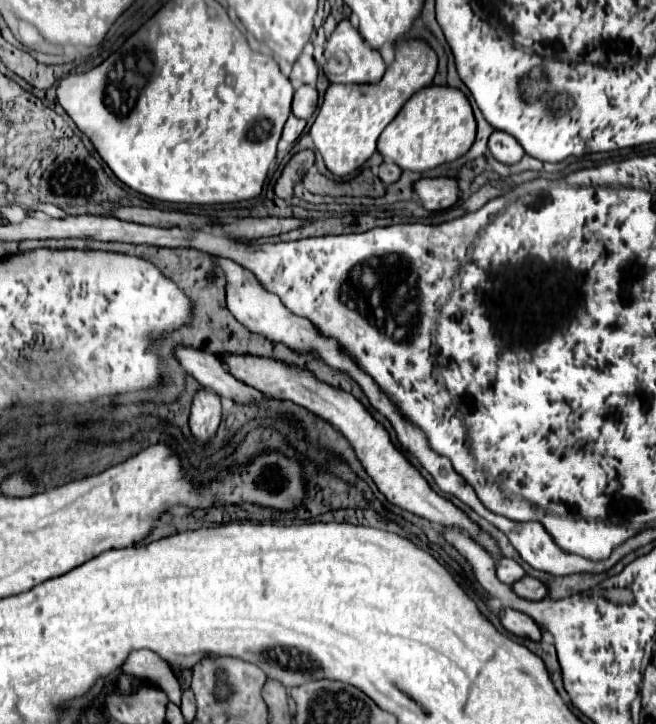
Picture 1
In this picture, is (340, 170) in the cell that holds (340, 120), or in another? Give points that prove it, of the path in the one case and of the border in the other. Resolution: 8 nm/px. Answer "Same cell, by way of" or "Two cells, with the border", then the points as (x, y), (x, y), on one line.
Same cell, by way of (340, 145)

